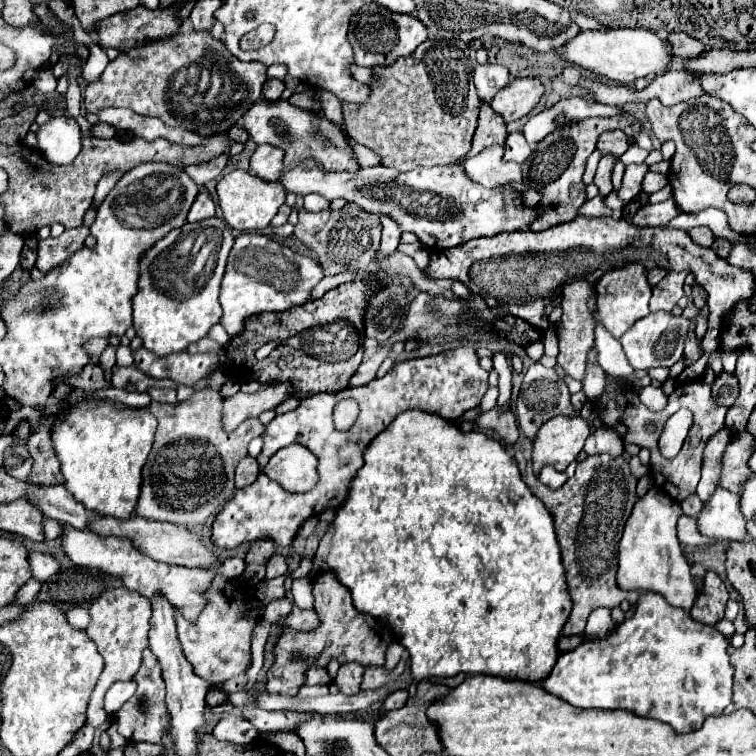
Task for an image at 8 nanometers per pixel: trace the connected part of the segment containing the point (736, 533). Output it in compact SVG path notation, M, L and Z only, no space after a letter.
M717 487L703 503L697 517L697 529L701 535L717 541L745 541L745 517L737 505L737 493Z

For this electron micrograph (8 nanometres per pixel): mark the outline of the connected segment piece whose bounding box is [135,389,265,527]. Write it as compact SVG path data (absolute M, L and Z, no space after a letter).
M199 389L189 401L167 405L151 403L149 411L159 421L155 443L143 467L143 487L135 515L195 527L209 515L221 511L235 493L233 473L241 457L247 455L251 439L265 429L259 419L241 423L235 431L221 431L221 395L213 389Z

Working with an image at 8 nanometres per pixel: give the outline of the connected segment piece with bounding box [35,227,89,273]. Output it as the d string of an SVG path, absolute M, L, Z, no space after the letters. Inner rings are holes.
M73 229L73 231L64 231L59 237L49 237L39 239L37 245L37 261L35 267L43 273L51 271L57 267L61 261L67 259L67 255L73 255L79 251L85 243L85 237L89 235L89 229Z

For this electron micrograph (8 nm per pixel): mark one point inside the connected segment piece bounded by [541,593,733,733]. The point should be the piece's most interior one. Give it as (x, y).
(661, 664)

